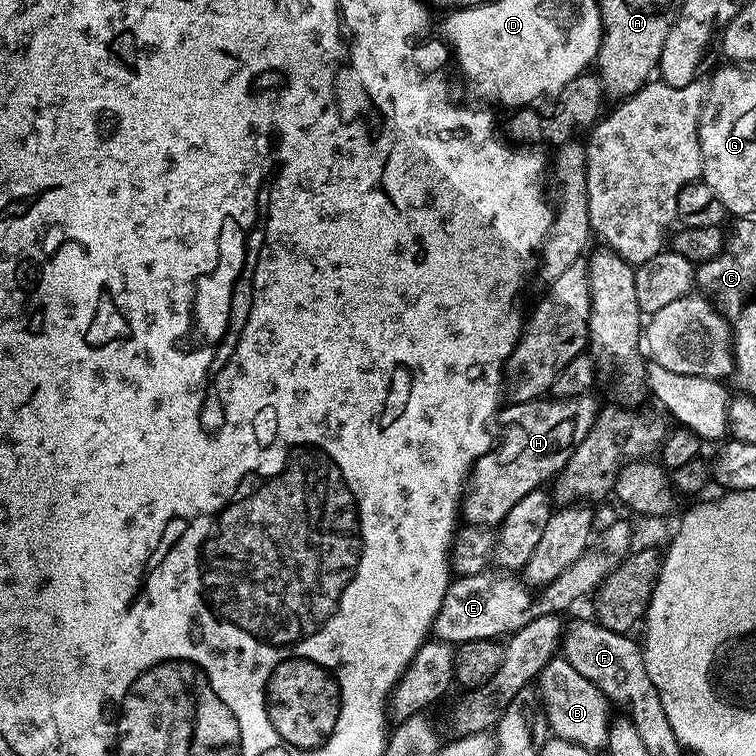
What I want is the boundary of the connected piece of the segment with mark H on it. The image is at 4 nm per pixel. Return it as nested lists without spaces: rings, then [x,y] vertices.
[[[592,394],[522,400],[509,405],[498,413],[500,445],[477,458],[468,477],[462,516],[469,524],[499,526],[518,501],[563,470],[601,410]]]

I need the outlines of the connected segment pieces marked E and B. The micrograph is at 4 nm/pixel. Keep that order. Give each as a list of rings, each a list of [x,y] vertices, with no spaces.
[[[485,570],[473,576],[456,576],[449,583],[446,598],[442,598],[442,606],[432,624],[435,639],[445,640],[453,646],[459,646],[471,640],[494,640],[507,637],[532,621],[534,615],[534,609],[532,609],[533,589],[519,575],[496,574],[500,576],[491,576],[490,573],[491,571]]]
[[[562,656],[553,657],[537,676],[536,689],[547,714],[549,731],[557,739],[572,741],[593,752],[607,745],[609,701],[588,678],[570,666],[568,660]]]

